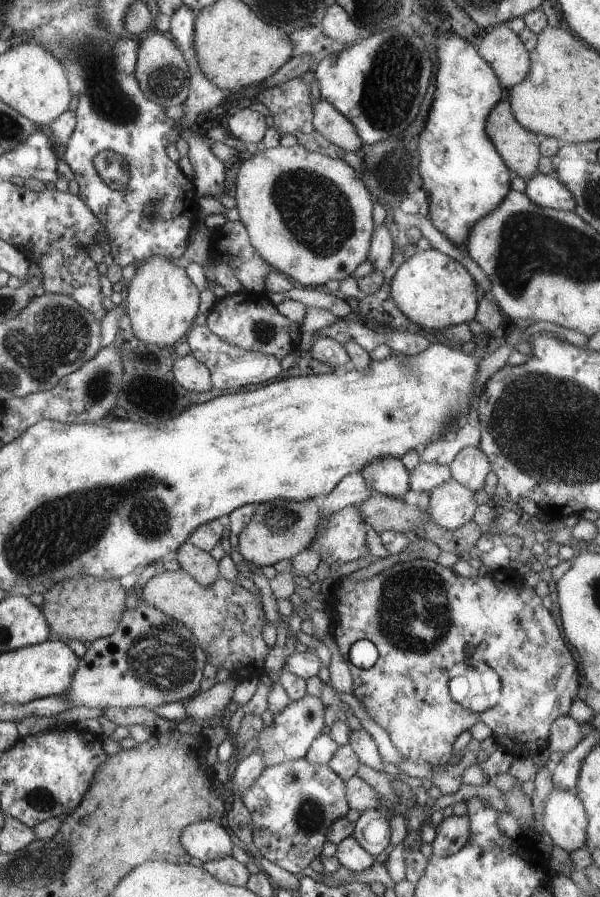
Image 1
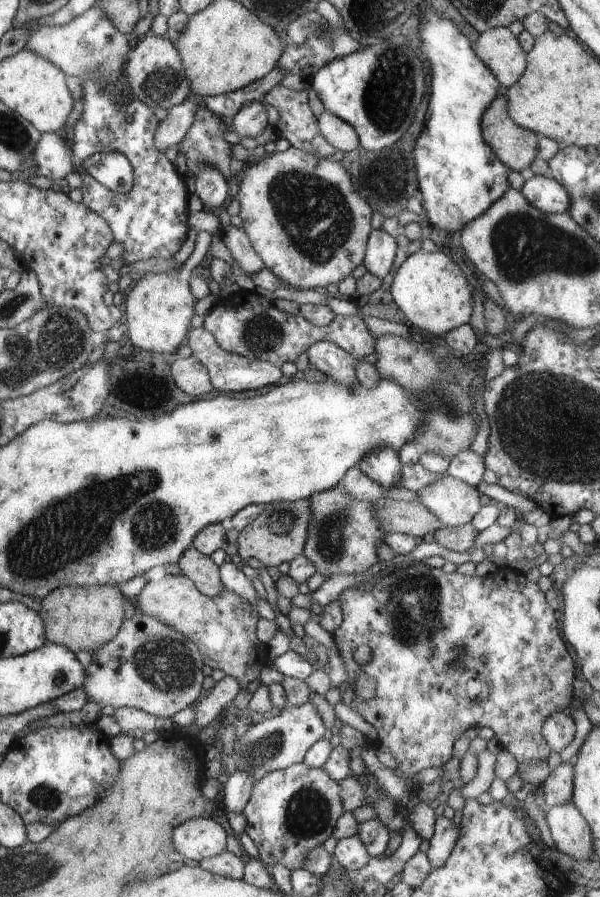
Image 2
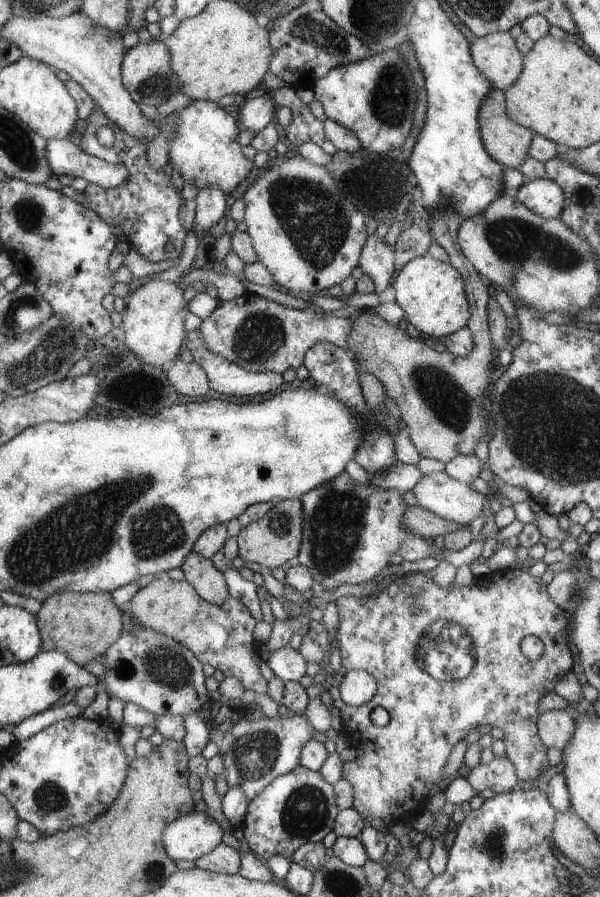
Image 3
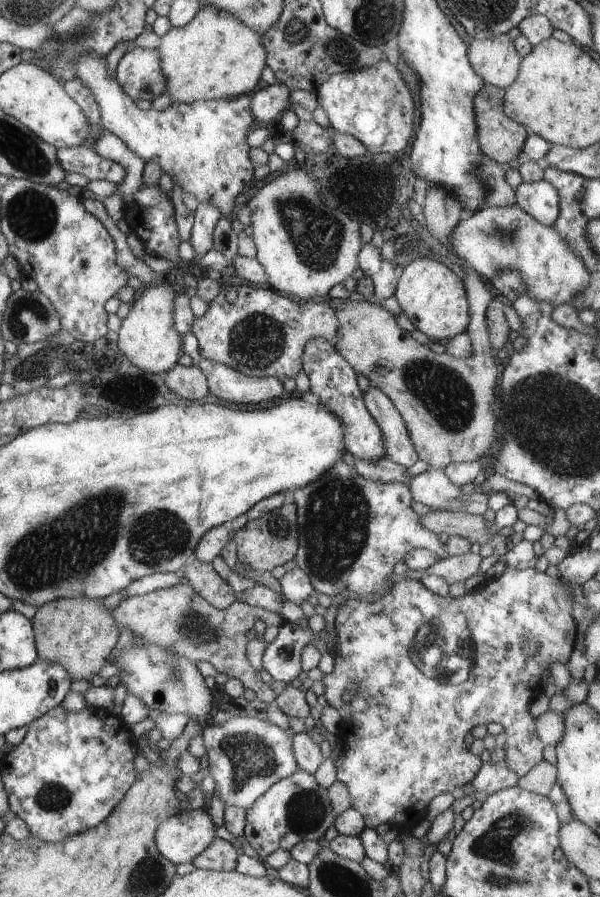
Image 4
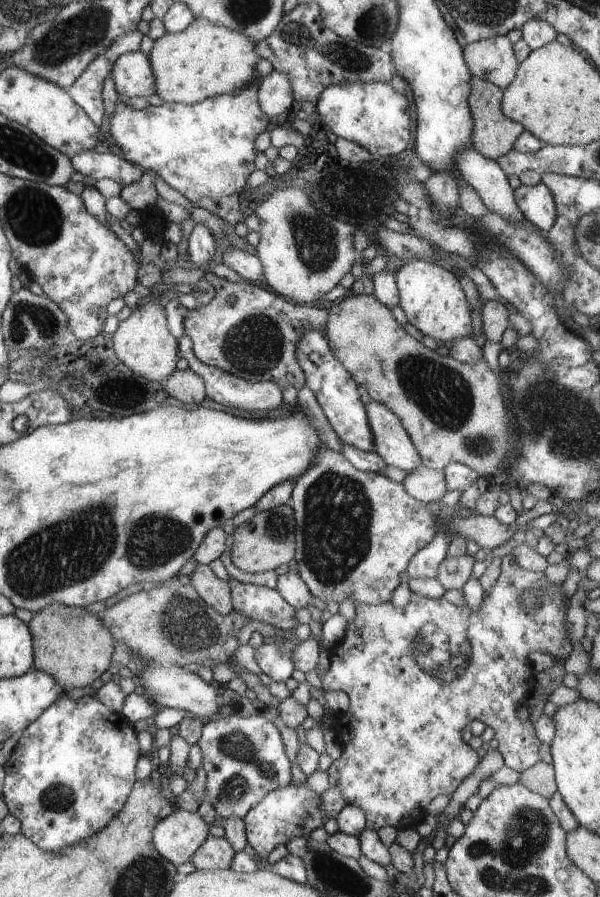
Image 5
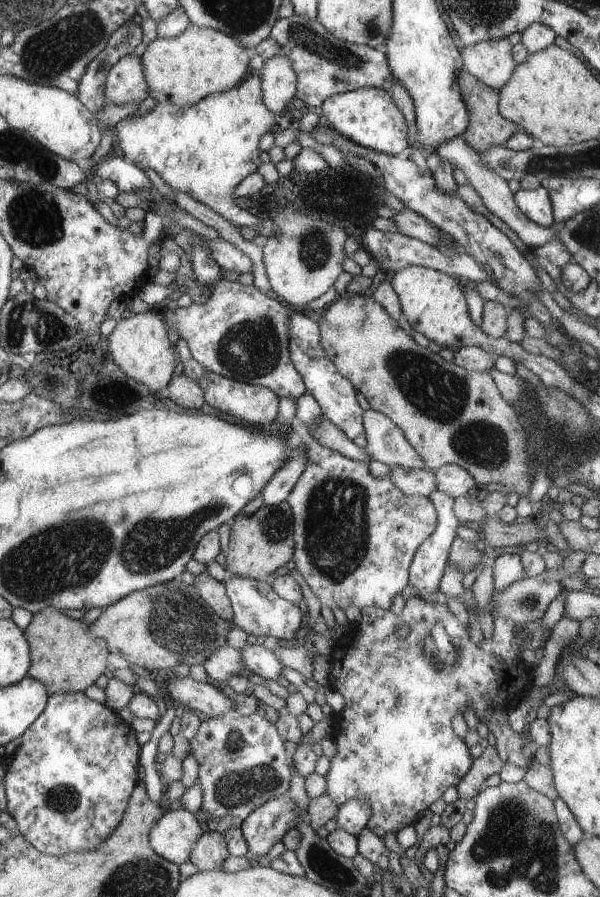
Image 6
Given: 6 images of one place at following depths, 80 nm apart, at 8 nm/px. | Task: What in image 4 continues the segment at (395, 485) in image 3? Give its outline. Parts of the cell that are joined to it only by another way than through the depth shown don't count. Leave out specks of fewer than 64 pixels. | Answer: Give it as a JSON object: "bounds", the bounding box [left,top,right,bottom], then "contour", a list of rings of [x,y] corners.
{"bounds":[353,457,408,483],"contour":[[[360,457],[353,458],[353,467],[357,473],[370,480],[389,483],[392,481],[402,482],[408,478],[407,468],[392,462],[388,457],[382,457],[373,461],[366,461]]]}

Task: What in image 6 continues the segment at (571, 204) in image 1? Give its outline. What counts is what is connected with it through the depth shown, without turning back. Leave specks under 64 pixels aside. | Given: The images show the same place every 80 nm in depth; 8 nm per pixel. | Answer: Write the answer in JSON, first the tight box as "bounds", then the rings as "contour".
{"bounds":[513,186,556,227],"contour":[[[540,186],[536,190],[520,189],[513,194],[520,212],[537,225],[547,227],[556,221],[548,191]]]}

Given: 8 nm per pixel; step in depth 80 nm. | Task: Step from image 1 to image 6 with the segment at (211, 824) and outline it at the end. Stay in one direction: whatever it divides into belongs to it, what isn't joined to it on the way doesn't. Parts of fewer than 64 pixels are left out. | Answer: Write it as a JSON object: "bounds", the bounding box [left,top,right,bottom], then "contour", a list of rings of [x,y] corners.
{"bounds":[149,809,203,866],"contour":[[[177,809],[165,812],[155,822],[152,830],[149,832],[150,846],[158,856],[165,858],[178,866],[189,859],[192,847],[197,843],[198,838],[203,833],[200,828],[199,818],[187,809]]]}

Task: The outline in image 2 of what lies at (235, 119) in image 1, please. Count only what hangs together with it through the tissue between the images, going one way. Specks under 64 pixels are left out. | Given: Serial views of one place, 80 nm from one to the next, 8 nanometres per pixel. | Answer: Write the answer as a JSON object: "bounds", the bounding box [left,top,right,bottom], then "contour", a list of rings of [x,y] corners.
{"bounds":[232,101,269,138],"contour":[[[264,101],[245,105],[232,119],[234,132],[242,138],[256,138],[269,126],[269,118]]]}

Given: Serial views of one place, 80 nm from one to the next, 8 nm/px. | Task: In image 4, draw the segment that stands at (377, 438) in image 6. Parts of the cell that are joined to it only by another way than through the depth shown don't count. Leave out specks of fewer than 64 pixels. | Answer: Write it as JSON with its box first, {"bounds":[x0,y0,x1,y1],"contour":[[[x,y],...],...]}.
{"bounds":[363,385,419,468],"contour":[[[371,385],[363,395],[363,399],[366,408],[375,418],[378,428],[382,431],[386,449],[385,456],[404,468],[410,468],[419,459],[419,456],[403,418],[392,401],[381,390]]]}

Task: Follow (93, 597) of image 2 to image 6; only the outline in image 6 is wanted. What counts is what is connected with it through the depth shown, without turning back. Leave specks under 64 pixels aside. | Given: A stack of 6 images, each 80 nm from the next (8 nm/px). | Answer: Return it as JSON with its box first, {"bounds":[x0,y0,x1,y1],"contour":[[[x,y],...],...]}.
{"bounds":[24,607,109,694],"contour":[[[50,607],[33,614],[24,631],[32,658],[27,675],[44,683],[48,694],[84,693],[101,674],[108,673],[109,646],[104,639],[93,637],[89,625],[81,620],[68,618],[62,611]]]}

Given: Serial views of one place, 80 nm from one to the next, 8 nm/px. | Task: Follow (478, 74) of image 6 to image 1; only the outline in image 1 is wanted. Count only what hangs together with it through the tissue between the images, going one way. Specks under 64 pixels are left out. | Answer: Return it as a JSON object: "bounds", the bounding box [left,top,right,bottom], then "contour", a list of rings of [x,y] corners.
{"bounds":[476,24,530,89],"contour":[[[507,24],[492,28],[476,51],[488,62],[504,89],[512,89],[530,72],[530,52]]]}

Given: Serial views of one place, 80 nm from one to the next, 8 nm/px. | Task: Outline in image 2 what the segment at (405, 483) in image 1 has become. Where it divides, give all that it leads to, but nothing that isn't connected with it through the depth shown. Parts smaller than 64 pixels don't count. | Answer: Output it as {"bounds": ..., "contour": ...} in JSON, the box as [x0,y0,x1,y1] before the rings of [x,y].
{"bounds":[357,448,404,491],"contour":[[[382,448],[376,452],[368,452],[366,458],[362,458],[357,466],[370,480],[389,491],[398,484],[404,465],[394,448]]]}

